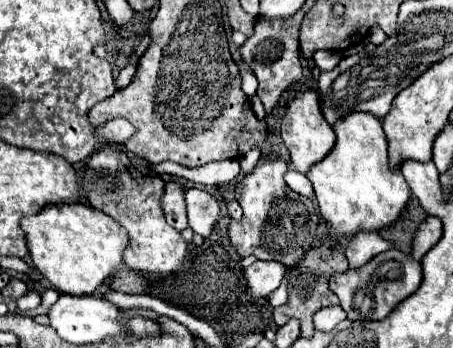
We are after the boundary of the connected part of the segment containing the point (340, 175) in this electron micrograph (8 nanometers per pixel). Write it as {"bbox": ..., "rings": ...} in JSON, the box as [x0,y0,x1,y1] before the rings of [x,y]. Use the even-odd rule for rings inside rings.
{"bbox":[308,113,410,237],"rings":[[[352,113],[334,125],[336,145],[332,153],[308,169],[320,213],[326,223],[344,237],[352,237],[360,229],[378,231],[392,225],[404,211],[410,199],[410,187],[400,169],[388,167],[388,141],[382,121],[370,113]]]}

